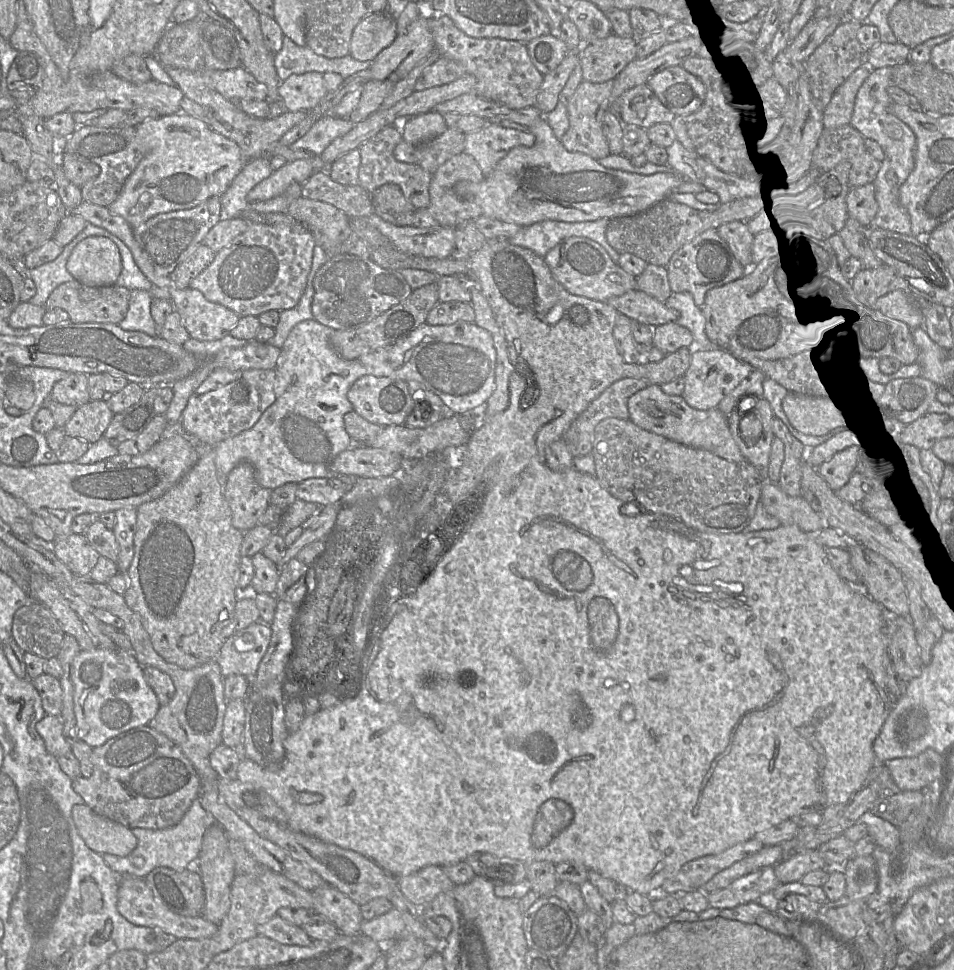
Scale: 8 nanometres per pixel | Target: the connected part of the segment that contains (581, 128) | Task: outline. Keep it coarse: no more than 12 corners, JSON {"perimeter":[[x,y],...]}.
{"perimeter":[[583,80],[563,100],[566,150],[594,160],[610,155],[602,130],[613,80]]}

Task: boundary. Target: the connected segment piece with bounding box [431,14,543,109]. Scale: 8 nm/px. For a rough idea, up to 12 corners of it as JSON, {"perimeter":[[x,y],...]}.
{"perimeter":[[447,15],[439,56],[476,78],[472,93],[510,109],[535,105],[543,75],[527,43],[468,36]]}

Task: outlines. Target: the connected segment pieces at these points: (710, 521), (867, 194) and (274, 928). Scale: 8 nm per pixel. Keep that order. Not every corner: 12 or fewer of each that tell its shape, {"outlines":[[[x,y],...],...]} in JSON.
{"outlines":[[[607,418],[595,476],[642,513],[742,532],[764,484],[729,462]],[[873,183],[850,188],[849,217],[869,227],[879,209]],[[278,914],[257,927],[258,935],[286,945],[310,946],[301,926]]]}

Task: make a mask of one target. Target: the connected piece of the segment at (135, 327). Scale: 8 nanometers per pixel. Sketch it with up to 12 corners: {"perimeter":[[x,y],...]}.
{"perimeter":[[132,290],[125,331],[159,335],[150,291]]}

